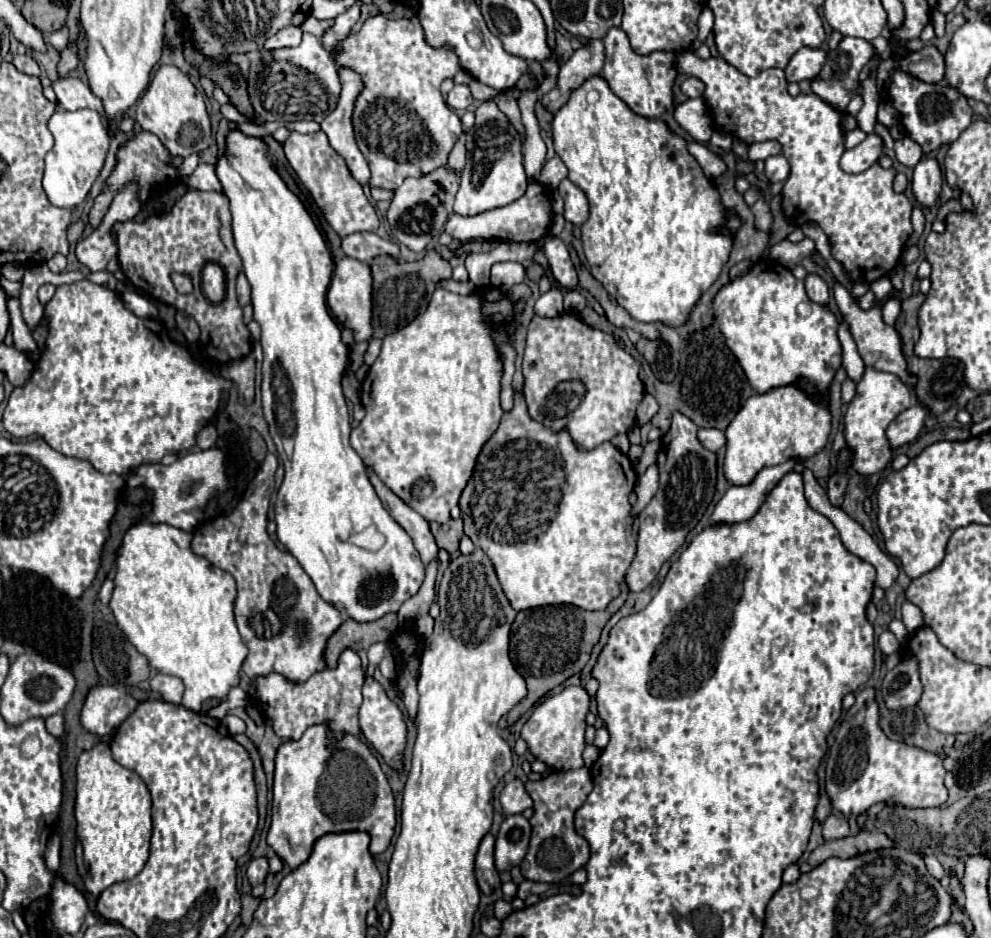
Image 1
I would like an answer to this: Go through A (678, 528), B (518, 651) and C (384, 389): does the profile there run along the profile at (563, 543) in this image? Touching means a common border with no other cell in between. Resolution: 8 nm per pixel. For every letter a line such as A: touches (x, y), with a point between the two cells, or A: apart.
A: touches (632, 559)
B: touches (575, 604)
C: touches (478, 457)

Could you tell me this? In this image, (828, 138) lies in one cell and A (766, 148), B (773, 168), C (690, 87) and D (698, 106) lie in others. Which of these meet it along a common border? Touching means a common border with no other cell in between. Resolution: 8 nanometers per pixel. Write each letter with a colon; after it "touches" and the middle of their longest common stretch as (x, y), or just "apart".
A: touches (768, 139)
B: touches (788, 164)
C: touches (702, 82)
D: touches (709, 112)

